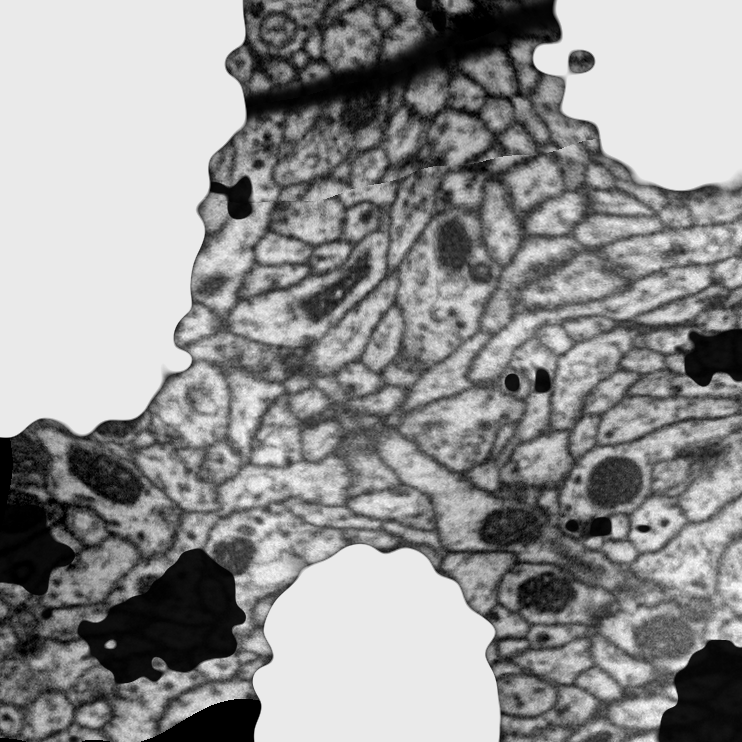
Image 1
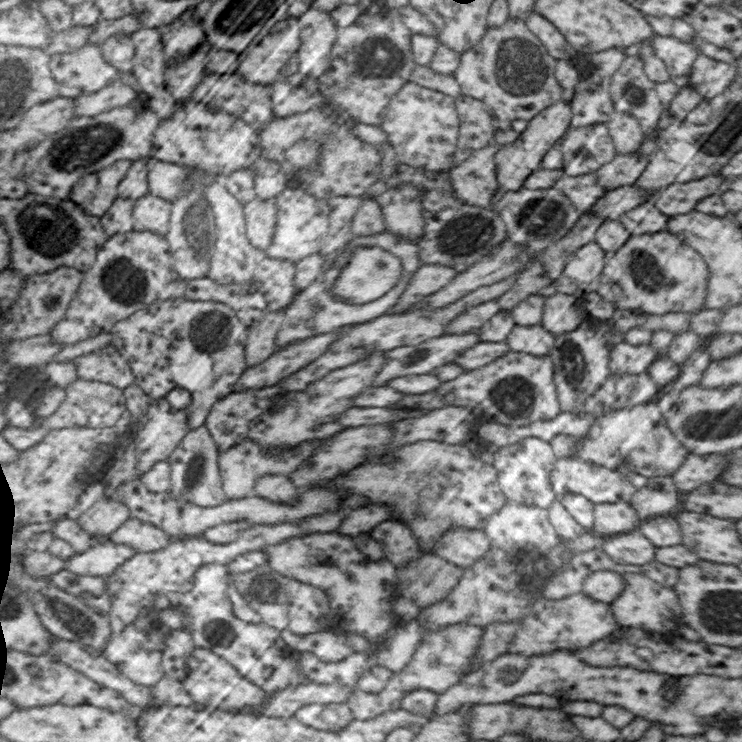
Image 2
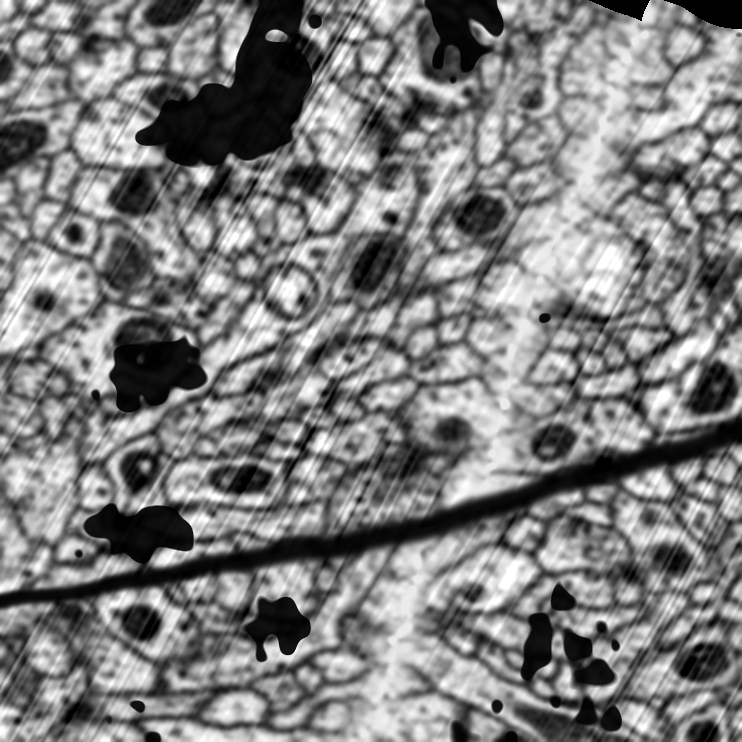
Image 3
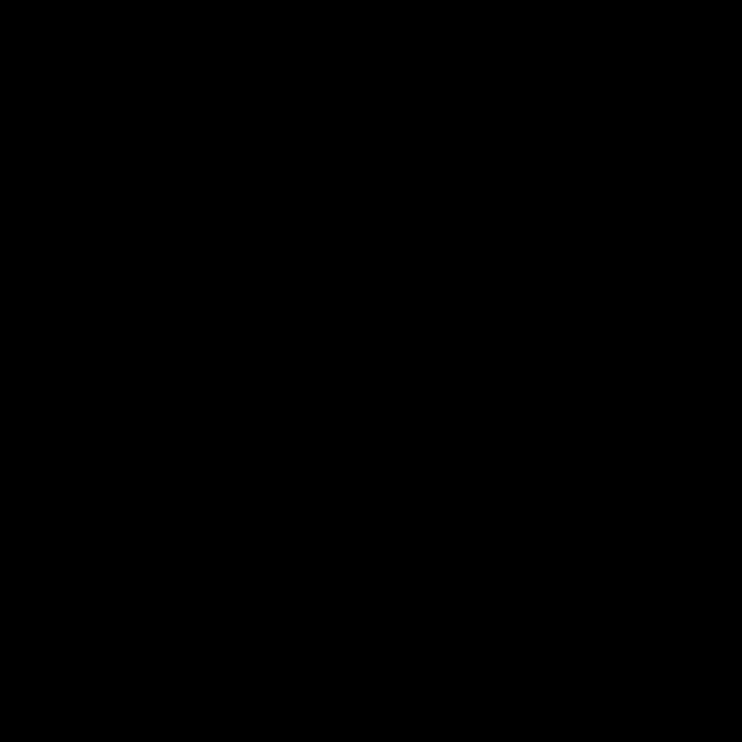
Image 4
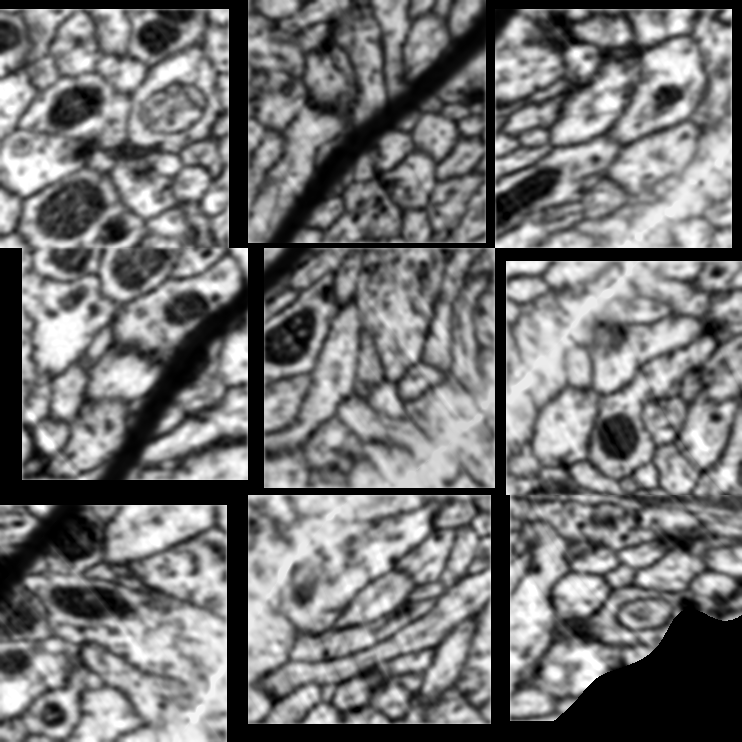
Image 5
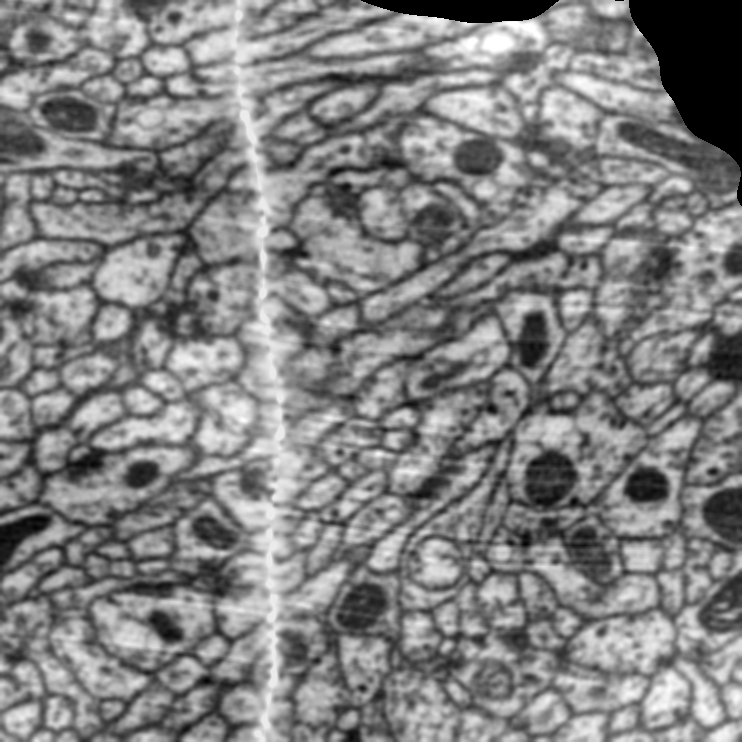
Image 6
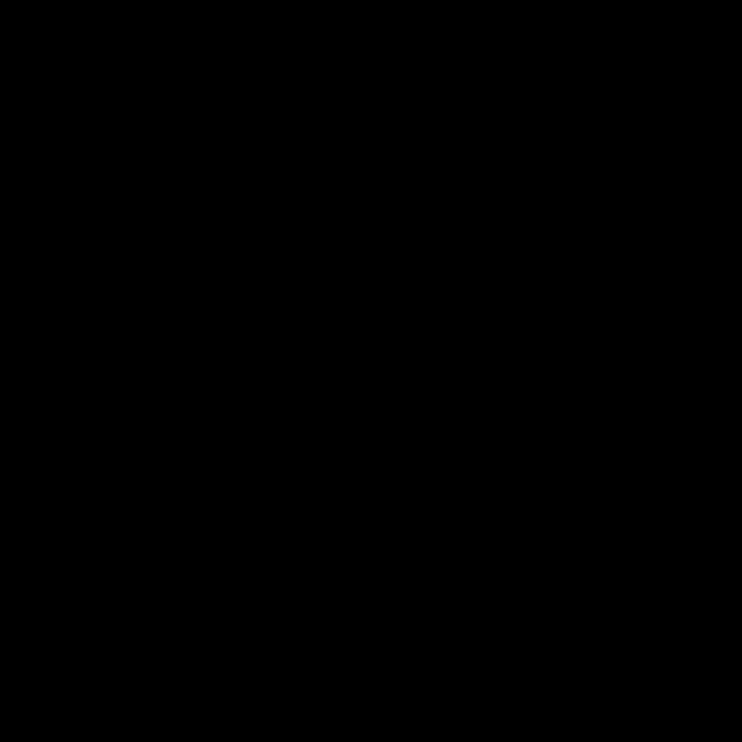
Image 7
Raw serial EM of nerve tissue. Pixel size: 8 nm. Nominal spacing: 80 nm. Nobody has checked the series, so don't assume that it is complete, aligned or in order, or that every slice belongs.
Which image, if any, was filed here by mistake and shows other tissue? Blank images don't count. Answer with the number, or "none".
none

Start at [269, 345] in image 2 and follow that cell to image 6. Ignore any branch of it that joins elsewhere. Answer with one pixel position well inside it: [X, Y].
[493, 516]

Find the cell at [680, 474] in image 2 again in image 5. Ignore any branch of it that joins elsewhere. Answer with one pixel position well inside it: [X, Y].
[645, 167]

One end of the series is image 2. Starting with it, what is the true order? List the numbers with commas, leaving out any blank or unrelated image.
2, 6, 3, 5, 1

